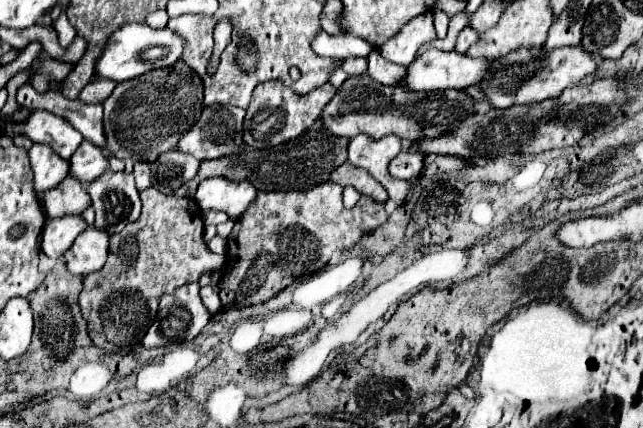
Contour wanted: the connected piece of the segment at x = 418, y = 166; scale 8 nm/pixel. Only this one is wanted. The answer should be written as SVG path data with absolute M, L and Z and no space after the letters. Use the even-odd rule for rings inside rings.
M401 150L391 162L389 162L389 172L393 178L399 180L415 180L421 170L423 170L423 158L425 154L419 150Z

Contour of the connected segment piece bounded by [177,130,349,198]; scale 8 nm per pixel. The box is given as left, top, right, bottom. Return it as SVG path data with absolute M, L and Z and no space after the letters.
M309 130L309 132L297 136L295 140L265 148L265 152L263 152L263 148L243 146L237 154L201 162L197 176L193 180L185 182L177 190L177 196L193 198L197 184L209 176L223 176L223 178L235 180L235 182L245 180L245 182L251 182L255 188L267 190L267 192L269 190L311 190L311 188L327 182L331 172L347 160L347 144L349 144L347 138L333 136L325 130Z

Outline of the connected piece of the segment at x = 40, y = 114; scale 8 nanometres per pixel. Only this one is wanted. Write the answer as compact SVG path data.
M35 110L27 122L7 122L3 132L9 138L23 134L31 142L49 144L65 160L69 160L77 146L83 142L83 136L75 132L67 120L61 120L59 116L53 116L45 110Z

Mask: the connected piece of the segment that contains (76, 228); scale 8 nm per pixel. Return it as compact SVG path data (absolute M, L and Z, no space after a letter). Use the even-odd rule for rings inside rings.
M81 216L47 218L41 234L41 250L49 258L59 258L73 244L73 240L87 228Z

